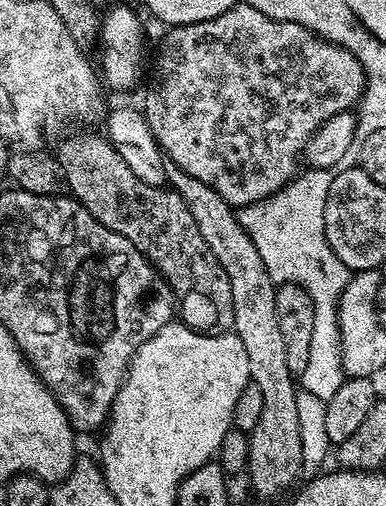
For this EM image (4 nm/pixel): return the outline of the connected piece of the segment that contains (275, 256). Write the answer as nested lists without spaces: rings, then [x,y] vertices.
[[[310,167],[309,169],[301,172],[300,178],[295,177],[290,180],[289,184],[282,187],[274,195],[269,195],[267,199],[262,199],[258,203],[253,203],[247,207],[241,208],[237,212],[238,224],[242,226],[248,233],[248,237],[252,237],[252,245],[256,245],[256,253],[260,253],[260,261],[264,261],[264,269],[268,269],[270,280],[275,285],[283,283],[294,283],[298,287],[303,287],[308,293],[308,297],[312,297],[312,305],[314,306],[314,324],[312,325],[312,353],[308,357],[308,369],[300,377],[301,390],[312,393],[312,397],[320,397],[321,399],[328,400],[332,397],[332,393],[336,393],[336,389],[340,389],[344,378],[342,369],[342,354],[340,353],[340,329],[338,328],[338,302],[344,293],[344,289],[348,285],[352,272],[344,265],[344,261],[340,261],[340,257],[336,257],[336,253],[332,253],[332,249],[328,245],[328,237],[324,233],[324,205],[328,201],[328,189],[332,189],[332,181],[339,173],[338,167]]]

